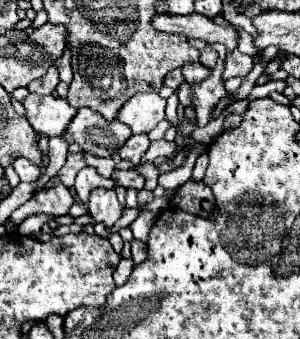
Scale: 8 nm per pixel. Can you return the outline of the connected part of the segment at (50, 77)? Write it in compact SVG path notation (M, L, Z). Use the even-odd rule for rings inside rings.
M50 66L48 72L46 72L42 78L34 80L32 84L28 84L28 90L34 92L34 94L40 94L40 96L48 96L48 94L54 92L54 88L56 88L58 82L60 82L60 78L58 78L58 70L56 70L54 66Z

